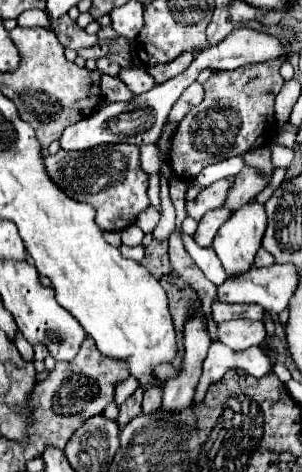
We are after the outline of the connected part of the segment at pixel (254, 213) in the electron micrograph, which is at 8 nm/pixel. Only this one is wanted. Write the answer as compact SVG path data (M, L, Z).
M257 202L245 204L237 210L217 232L213 250L229 278L245 274L253 266L253 258L261 246L261 238L267 226L265 208Z

